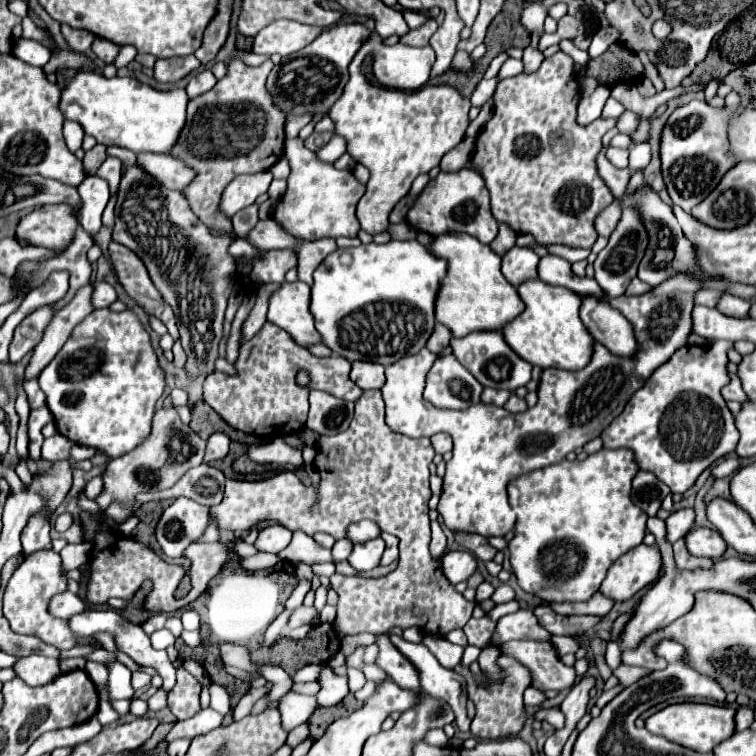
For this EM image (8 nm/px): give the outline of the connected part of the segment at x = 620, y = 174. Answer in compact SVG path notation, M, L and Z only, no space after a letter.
M606 146L600 150L600 154L596 156L596 168L600 178L606 182L606 186L612 190L614 196L622 196L626 190L626 184L630 180L630 170L620 170L616 166L612 166L606 158Z

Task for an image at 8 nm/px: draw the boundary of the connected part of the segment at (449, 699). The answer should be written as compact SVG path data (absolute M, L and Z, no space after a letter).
M390 636L392 644L402 652L420 674L420 686L426 694L434 696L436 700L444 700L456 714L456 726L462 732L470 730L470 718L466 716L466 692L464 680L456 676L452 670L446 670L438 664L436 656L424 644L412 644L398 636Z

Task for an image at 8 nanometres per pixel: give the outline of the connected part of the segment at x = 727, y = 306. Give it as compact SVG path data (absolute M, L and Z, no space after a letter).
M724 294L718 304L718 310L726 316L732 316L732 318L748 318L750 300L744 300L744 298L738 298L732 294Z

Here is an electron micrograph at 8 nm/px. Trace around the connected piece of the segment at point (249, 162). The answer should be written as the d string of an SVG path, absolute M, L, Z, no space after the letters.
M232 58L228 74L210 92L188 102L186 124L170 154L194 170L192 182L184 188L184 198L210 230L234 236L232 222L220 210L224 188L240 174L268 170L284 152L284 114L268 100L264 88L272 66L270 60L254 68L240 58Z

